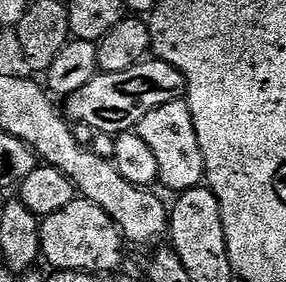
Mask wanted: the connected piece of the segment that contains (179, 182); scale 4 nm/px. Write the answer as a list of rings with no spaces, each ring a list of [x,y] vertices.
[[[187,101],[162,104],[162,108],[146,112],[134,133],[146,140],[146,145],[158,159],[158,182],[161,187],[164,185],[168,190],[183,192],[193,190],[205,181],[202,148],[198,148],[198,132],[194,132],[194,116]]]

